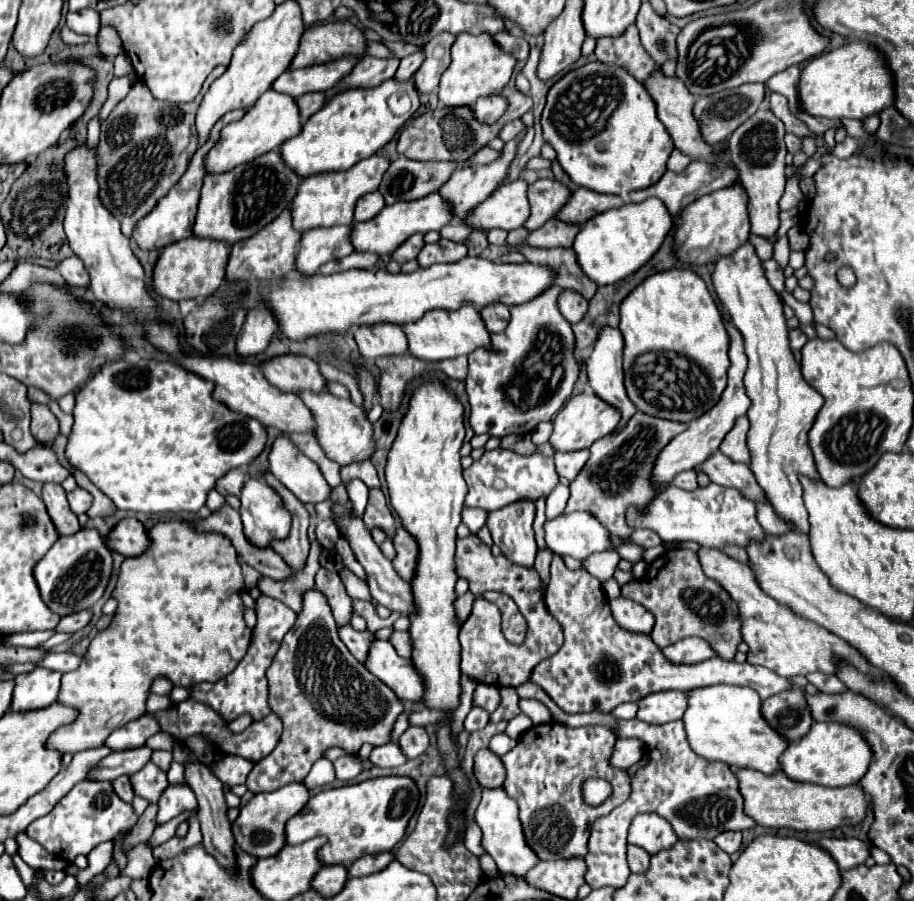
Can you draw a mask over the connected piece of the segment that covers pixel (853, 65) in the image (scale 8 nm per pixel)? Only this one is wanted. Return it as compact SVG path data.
M858 40L812 58L810 64L802 70L798 96L802 108L808 114L830 120L864 120L894 102L894 90L890 90L890 72L886 70L886 62L882 62L882 54L878 54L874 46L866 46L866 42Z

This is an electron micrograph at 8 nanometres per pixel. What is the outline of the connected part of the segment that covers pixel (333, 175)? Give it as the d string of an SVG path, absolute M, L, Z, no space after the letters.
M370 156L354 164L354 168L346 172L324 172L316 176L308 176L298 184L298 194L290 204L292 226L300 234L312 228L332 228L332 226L350 226L352 224L352 210L360 196L368 192L376 192L382 180L382 174L388 170L390 162L382 156Z

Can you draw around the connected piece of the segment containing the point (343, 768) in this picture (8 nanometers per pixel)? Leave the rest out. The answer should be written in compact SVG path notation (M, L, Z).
M338 758L334 768L338 780L354 780L360 774L360 762L356 758Z

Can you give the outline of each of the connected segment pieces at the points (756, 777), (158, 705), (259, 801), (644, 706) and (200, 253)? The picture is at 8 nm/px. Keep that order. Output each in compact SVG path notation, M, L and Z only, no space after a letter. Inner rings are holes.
M740 770L740 792L744 796L746 814L766 828L790 828L798 832L828 832L840 826L856 826L872 810L870 796L858 786L826 788L810 782L794 782L784 772L774 776L760 774L758 770Z
M150 693L146 701L146 710L150 713L158 712L172 706L172 701L167 696Z
M286 784L280 790L274 792L260 792L256 794L246 806L242 806L238 818L232 822L232 834L236 844L240 846L242 852L254 856L254 858L270 858L282 850L286 844L284 838L284 824L288 818L298 814L302 806L308 802L308 788L304 784Z
M670 690L662 694L650 694L638 702L638 718L648 724L666 724L682 718L686 712L686 692Z
M186 238L180 242L174 242L170 246L166 246L152 270L152 288L156 294L170 298L170 300L204 300L208 296L212 296L220 284L224 282L224 266L228 260L228 244L226 242L216 242L216 240L208 240L208 238Z

